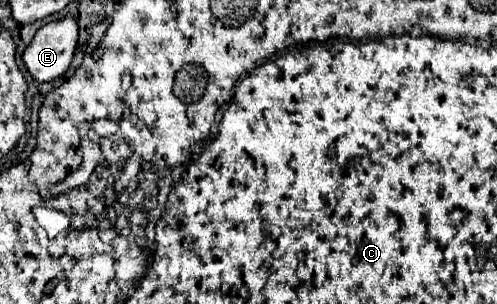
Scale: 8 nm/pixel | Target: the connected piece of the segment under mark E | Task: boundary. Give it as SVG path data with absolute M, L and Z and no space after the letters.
M69 16L37 30L23 52L23 62L35 82L49 82L67 72L77 46L77 32L77 24Z

